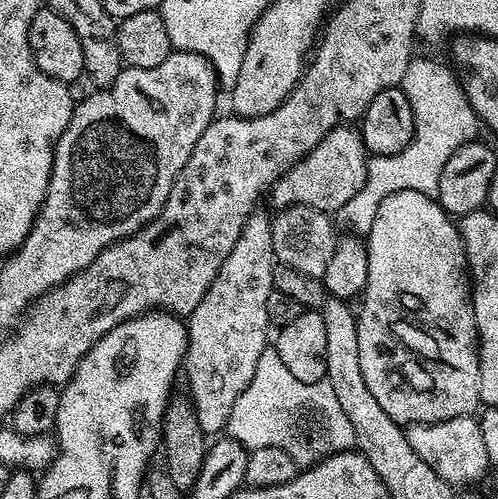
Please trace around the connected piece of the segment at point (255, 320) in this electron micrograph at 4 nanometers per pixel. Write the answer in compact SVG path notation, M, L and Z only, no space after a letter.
M255 209L248 217L248 221L236 245L232 245L232 253L220 265L220 273L208 285L208 293L196 305L196 309L188 316L186 329L186 358L184 360L184 379L190 382L188 394L194 403L196 417L200 421L202 430L207 433L221 432L232 413L232 407L236 405L236 399L252 381L256 373L256 365L260 357L268 349L266 343L266 331L271 330L268 317L268 297L274 291L274 246L272 245L272 233L270 232L271 216L265 215L262 209Z

